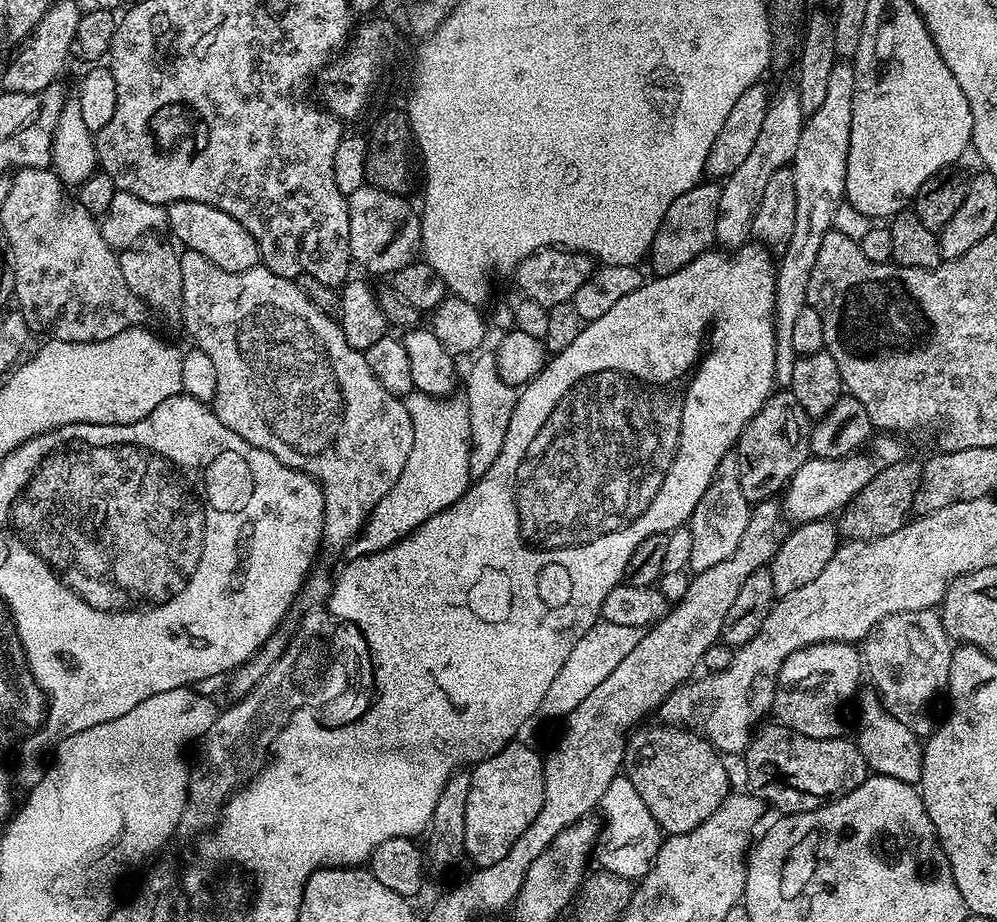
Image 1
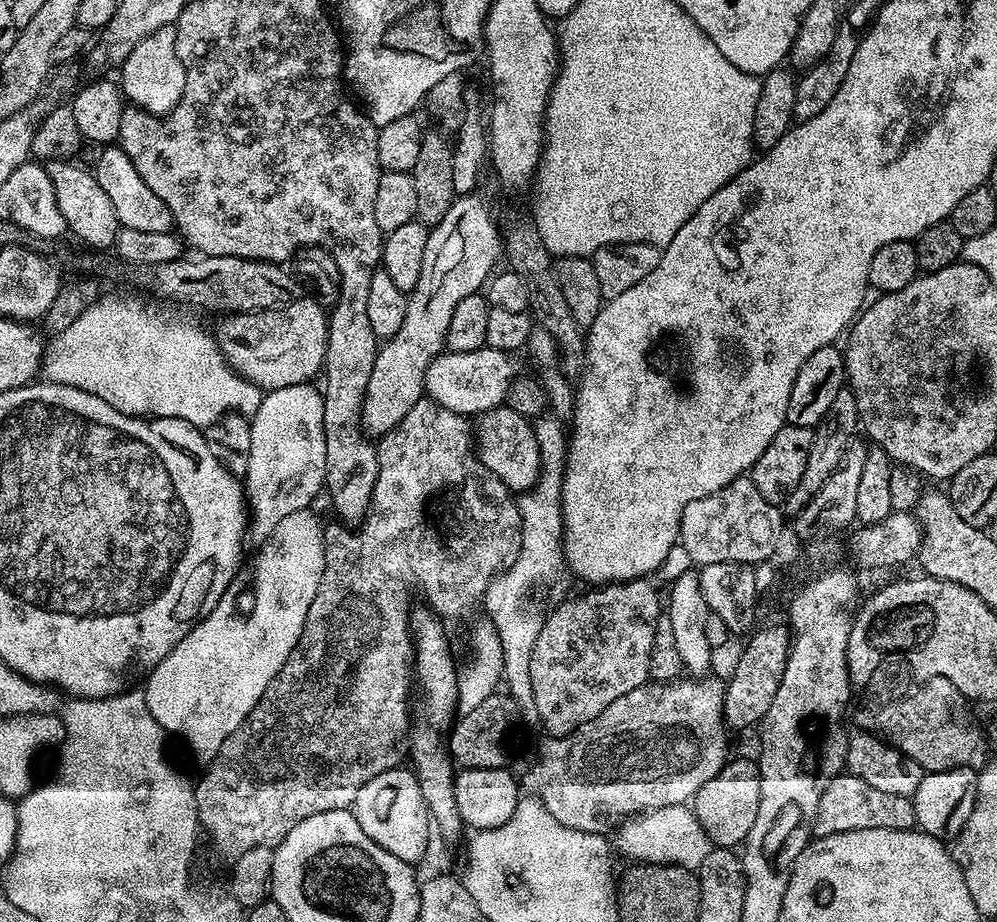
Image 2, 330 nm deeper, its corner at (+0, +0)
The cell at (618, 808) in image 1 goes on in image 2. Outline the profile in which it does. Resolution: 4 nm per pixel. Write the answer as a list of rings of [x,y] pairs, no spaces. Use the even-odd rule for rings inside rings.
[[[685,804],[659,807],[658,810],[637,813],[625,820],[615,833],[614,846],[617,853],[628,858],[629,861],[640,864],[670,864],[685,867],[688,870],[697,871],[706,855],[713,850],[713,843],[697,820],[695,811]]]

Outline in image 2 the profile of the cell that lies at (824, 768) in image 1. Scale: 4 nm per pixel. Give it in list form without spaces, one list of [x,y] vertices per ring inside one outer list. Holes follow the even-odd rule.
[[[851,774],[835,776],[818,802],[818,814],[812,823],[812,836],[819,838],[830,834],[846,834],[850,830],[913,830],[916,815],[911,799],[898,794],[886,794],[862,782]]]

